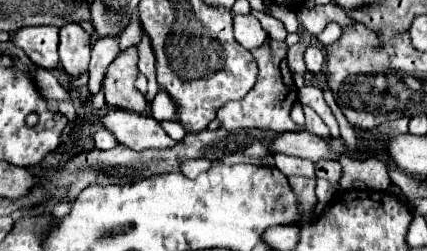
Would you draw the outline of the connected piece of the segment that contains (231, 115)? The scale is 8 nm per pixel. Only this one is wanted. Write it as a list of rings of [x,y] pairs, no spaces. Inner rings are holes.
[[[265,39],[265,43],[257,49],[251,49],[251,55],[255,57],[259,65],[259,77],[255,87],[249,91],[249,95],[241,101],[231,101],[225,107],[219,109],[217,121],[221,129],[235,131],[235,129],[263,129],[263,131],[301,131],[305,127],[299,127],[291,119],[291,107],[297,101],[297,85],[293,79],[293,71],[287,61],[289,47],[285,41]]]

